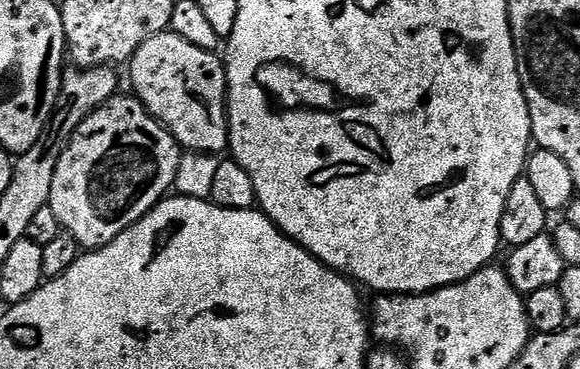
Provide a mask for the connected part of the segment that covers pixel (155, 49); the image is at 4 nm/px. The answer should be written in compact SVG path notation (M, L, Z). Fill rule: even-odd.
M173 32L158 33L153 39L145 39L132 55L131 85L134 96L147 108L148 113L165 126L184 150L193 153L222 154L227 144L227 66L218 52L201 51L193 43L185 43L181 35Z

